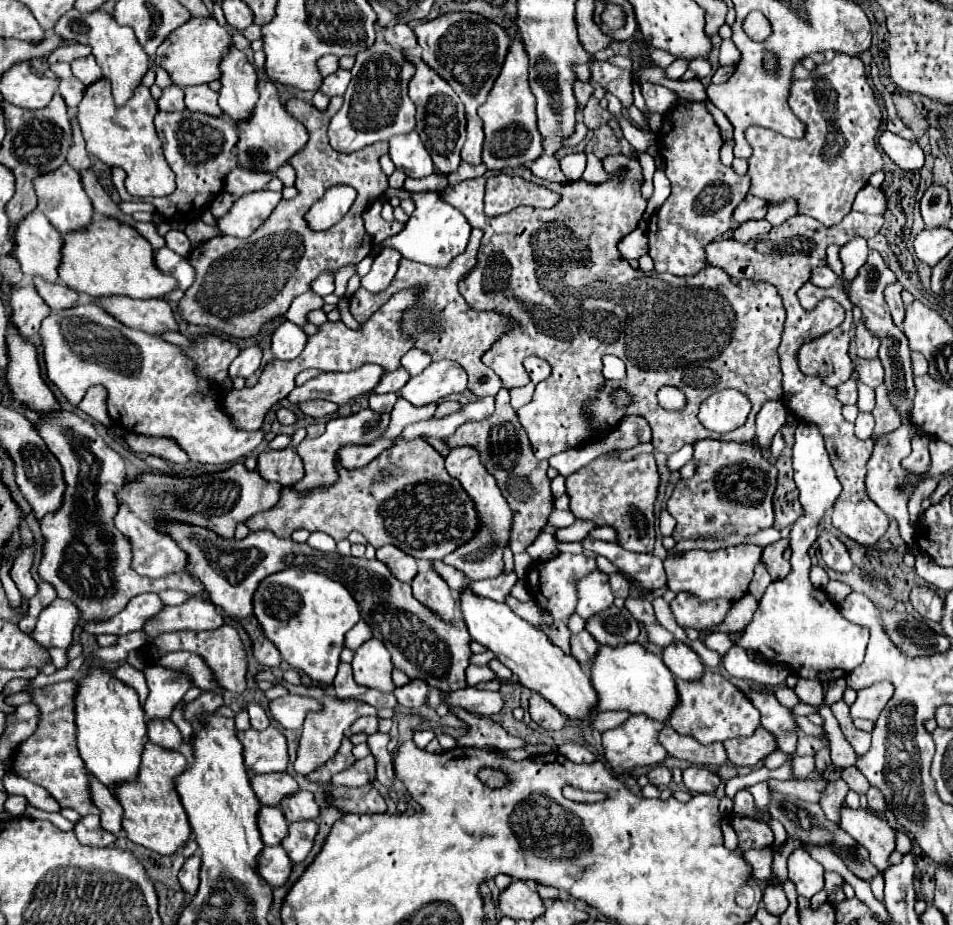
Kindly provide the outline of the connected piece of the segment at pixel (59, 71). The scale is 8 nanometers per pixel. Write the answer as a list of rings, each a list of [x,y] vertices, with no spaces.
[[[54,64],[50,66],[50,70],[60,78],[60,96],[64,98],[64,102],[68,106],[78,106],[84,94],[84,84],[72,76],[70,64]]]

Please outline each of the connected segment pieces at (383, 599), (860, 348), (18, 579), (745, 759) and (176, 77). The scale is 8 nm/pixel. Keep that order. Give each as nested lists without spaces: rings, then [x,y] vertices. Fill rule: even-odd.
[[[162,520],[158,524],[158,532],[172,536],[176,544],[180,544],[184,552],[188,552],[188,568],[192,568],[192,576],[202,582],[210,600],[216,606],[220,606],[232,620],[240,622],[248,630],[254,642],[252,654],[262,666],[274,668],[282,662],[282,658],[278,648],[264,636],[260,622],[252,612],[252,596],[260,580],[264,580],[266,576],[284,568],[300,568],[320,572],[344,584],[354,600],[360,604],[362,616],[370,624],[374,638],[384,642],[384,646],[392,652],[396,668],[404,670],[412,680],[424,680],[430,688],[438,688],[444,694],[468,686],[466,668],[470,664],[472,650],[470,634],[464,620],[456,620],[456,624],[444,624],[440,616],[434,616],[434,612],[428,612],[424,604],[414,600],[410,584],[396,580],[380,560],[340,556],[338,552],[318,552],[308,544],[298,544],[290,538],[278,538],[274,532],[268,530],[252,532],[244,540],[224,540],[222,536],[216,536],[216,532],[212,532],[210,528]]]
[[[864,316],[854,330],[854,342],[856,342],[856,352],[860,356],[864,356],[864,358],[876,358],[878,356],[880,340],[876,340],[876,336],[872,336],[872,332],[868,332],[868,328],[864,326]]]
[[[24,546],[12,566],[12,578],[18,586],[18,590],[26,596],[26,598],[32,598],[36,592],[38,592],[38,584],[36,580],[32,578],[32,564],[34,564],[34,552],[36,548],[34,546]]]
[[[758,728],[748,738],[732,738],[724,740],[724,748],[728,754],[728,760],[736,766],[756,766],[760,760],[764,760],[768,754],[778,750],[776,736],[768,732],[766,728]]]
[[[212,16],[190,18],[184,26],[176,28],[176,32],[172,32],[168,40],[164,40],[164,44],[160,44],[154,58],[156,64],[164,68],[170,74],[172,82],[178,86],[210,84],[214,80],[220,80],[220,60],[224,58],[224,52],[228,52],[228,48],[232,46],[232,34],[224,26],[220,26]]]

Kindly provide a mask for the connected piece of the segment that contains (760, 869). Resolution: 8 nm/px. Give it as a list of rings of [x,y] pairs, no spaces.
[[[762,848],[762,850],[748,850],[744,852],[744,860],[752,866],[752,878],[756,880],[768,880],[770,878],[770,864],[772,864],[772,848]]]

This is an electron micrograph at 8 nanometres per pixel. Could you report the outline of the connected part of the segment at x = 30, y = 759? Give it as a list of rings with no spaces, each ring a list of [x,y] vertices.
[[[76,680],[46,686],[44,690],[34,690],[34,704],[40,706],[42,718],[36,732],[22,744],[22,748],[12,758],[12,770],[26,780],[44,786],[62,808],[72,808],[80,816],[98,814],[100,810],[92,804],[88,772],[84,772],[84,762],[76,752],[76,724],[74,724],[74,694]]]

